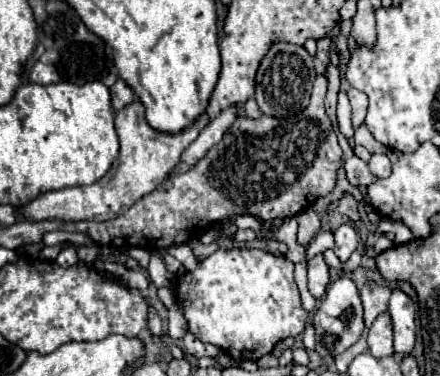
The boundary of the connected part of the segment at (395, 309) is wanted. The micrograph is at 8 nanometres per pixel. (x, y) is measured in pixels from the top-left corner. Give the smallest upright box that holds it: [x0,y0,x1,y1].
[390,289,416,355]

